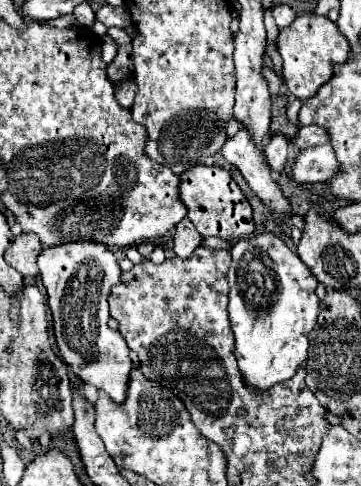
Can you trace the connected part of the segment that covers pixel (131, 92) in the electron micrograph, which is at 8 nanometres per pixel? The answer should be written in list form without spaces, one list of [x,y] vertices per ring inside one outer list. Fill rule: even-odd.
[[[130,81],[130,83],[120,83],[116,85],[116,91],[114,91],[118,103],[122,107],[130,107],[134,103],[134,95],[136,95],[136,83]]]

